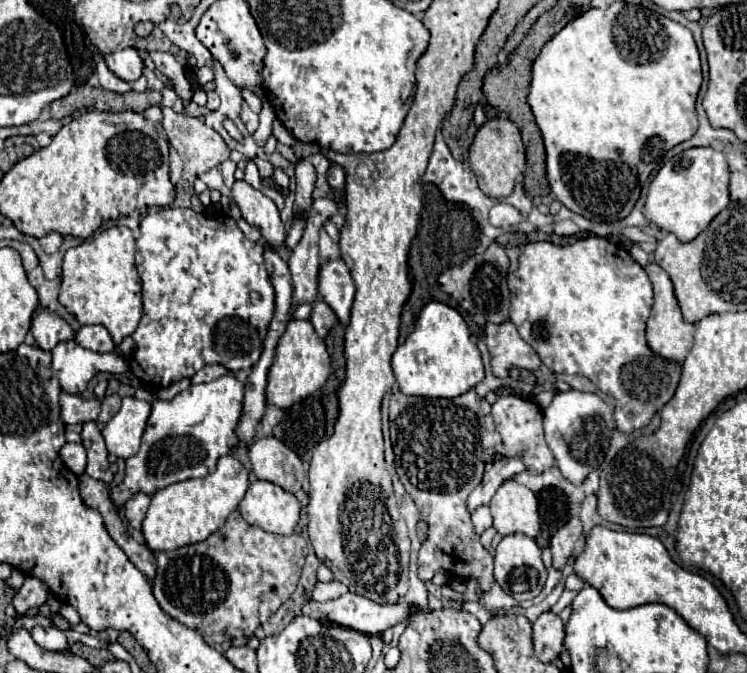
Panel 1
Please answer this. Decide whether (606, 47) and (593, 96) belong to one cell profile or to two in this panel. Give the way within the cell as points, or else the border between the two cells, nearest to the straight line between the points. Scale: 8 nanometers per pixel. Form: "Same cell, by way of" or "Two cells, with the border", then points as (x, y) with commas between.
Same cell, by way of (599, 73)

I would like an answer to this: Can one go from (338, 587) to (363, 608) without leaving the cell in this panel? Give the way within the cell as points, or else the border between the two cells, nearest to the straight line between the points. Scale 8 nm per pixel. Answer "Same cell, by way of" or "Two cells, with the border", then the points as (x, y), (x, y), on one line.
Two cells, with the border (310, 598), (312, 600), (315, 600), (316, 602), (327, 602), (328, 600), (335, 600), (336, 598), (340, 598), (340, 596), (343, 596), (344, 594)

